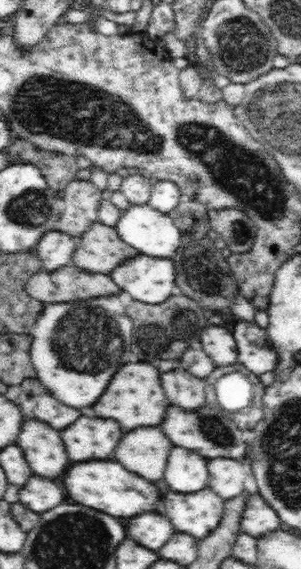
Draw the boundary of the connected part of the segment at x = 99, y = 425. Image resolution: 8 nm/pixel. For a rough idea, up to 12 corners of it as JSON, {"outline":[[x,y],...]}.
{"outline":[[80,417],[64,433],[74,461],[108,459],[124,431],[106,417]]}

